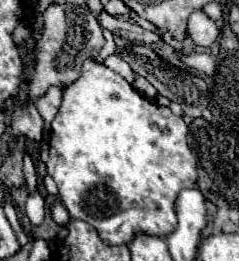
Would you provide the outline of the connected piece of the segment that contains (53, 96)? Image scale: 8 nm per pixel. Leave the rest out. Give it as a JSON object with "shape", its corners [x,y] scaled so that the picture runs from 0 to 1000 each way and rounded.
{"shape":[[[218,333],[201,341],[201,356],[184,372],[167,372],[167,387],[151,395],[151,418],[167,425],[167,441],[192,464],[192,502],[209,494],[209,464],[226,456],[226,441],[243,433],[243,410],[259,395],[259,333]]]}

